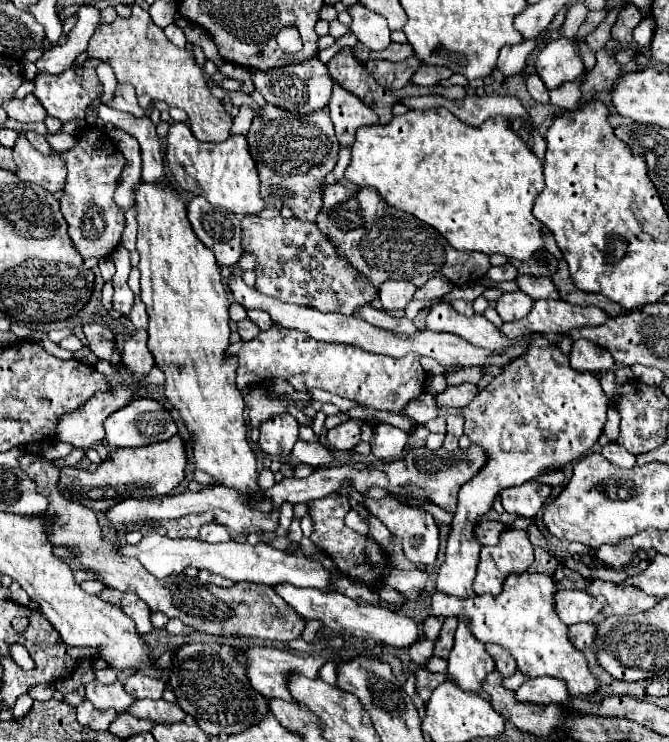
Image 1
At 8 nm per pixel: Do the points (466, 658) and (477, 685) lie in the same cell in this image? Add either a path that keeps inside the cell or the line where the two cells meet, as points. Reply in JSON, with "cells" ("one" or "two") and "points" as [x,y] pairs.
{"cells":"one","points":[[474,683]]}

